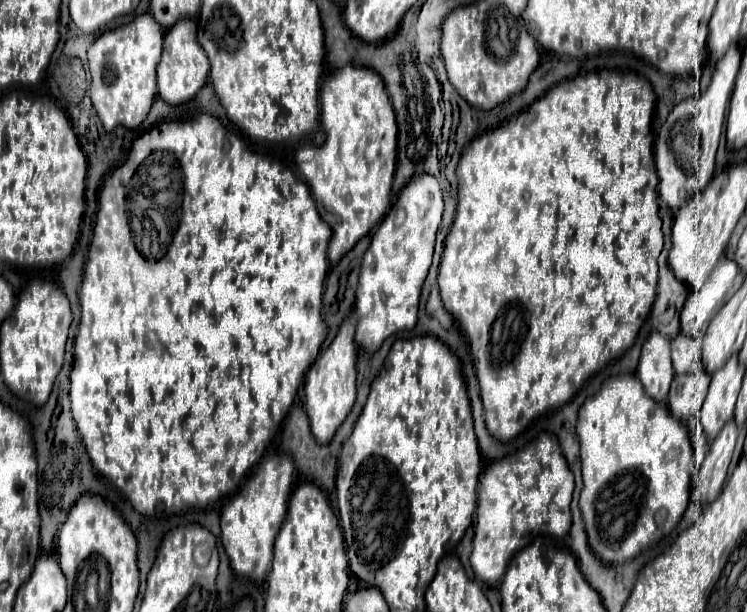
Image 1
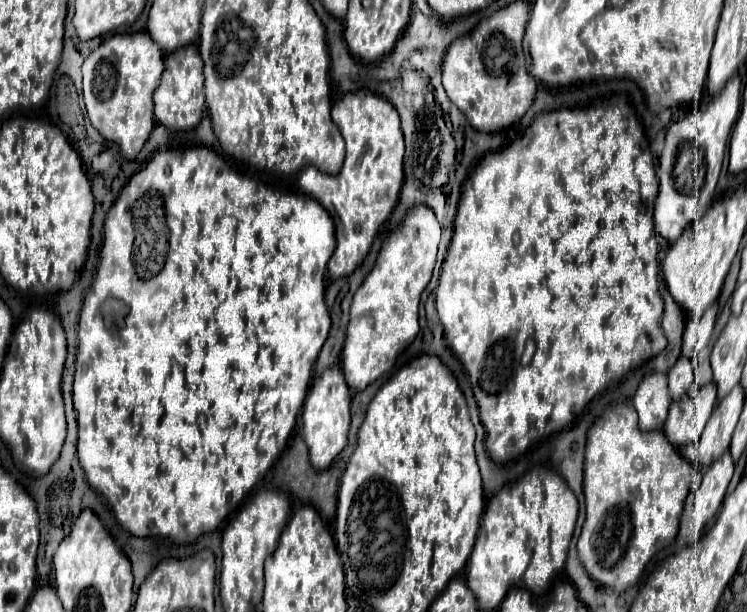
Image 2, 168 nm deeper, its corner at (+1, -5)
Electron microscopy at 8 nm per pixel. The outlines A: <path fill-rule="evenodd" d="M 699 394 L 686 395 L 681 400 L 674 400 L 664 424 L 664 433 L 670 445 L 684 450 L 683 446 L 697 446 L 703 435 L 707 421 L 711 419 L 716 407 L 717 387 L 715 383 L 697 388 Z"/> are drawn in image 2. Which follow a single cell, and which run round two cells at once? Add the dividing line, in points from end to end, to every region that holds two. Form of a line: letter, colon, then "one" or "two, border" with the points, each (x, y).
A: one

